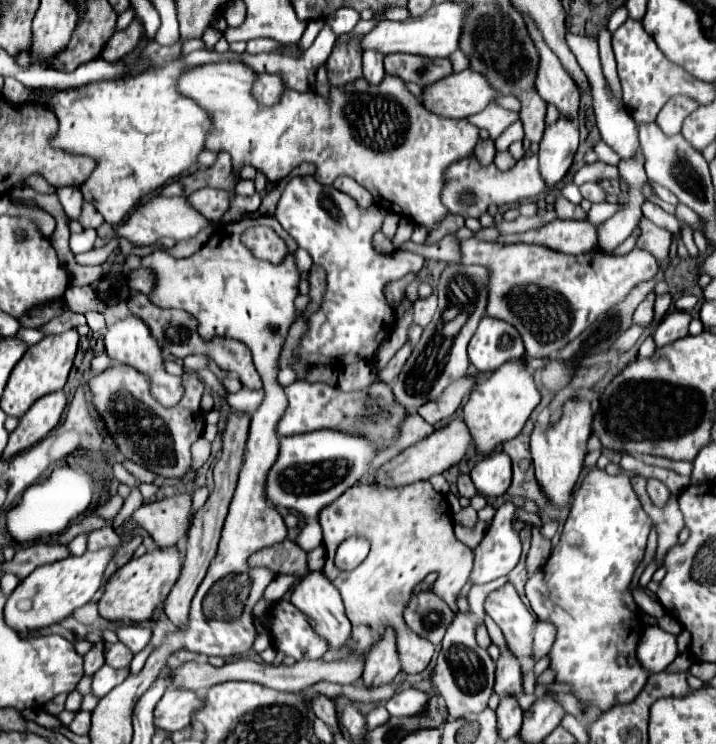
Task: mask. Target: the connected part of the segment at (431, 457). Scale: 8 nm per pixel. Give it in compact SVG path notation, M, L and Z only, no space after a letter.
M452 420L446 426L434 430L432 436L402 450L398 456L382 464L374 474L374 484L382 484L386 488L398 488L398 486L406 486L418 480L428 480L430 476L442 474L450 466L458 464L470 446L472 446L472 440L470 440L470 434L466 432L466 424L462 420Z

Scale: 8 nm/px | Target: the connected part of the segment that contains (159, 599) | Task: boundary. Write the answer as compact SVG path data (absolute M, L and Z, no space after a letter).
M176 546L158 548L152 552L146 552L140 558L132 558L108 578L104 592L98 600L100 616L110 622L150 620L154 612L160 608L160 604L166 600L166 596L170 594L172 586L176 584L180 576L180 566L182 566L182 554Z

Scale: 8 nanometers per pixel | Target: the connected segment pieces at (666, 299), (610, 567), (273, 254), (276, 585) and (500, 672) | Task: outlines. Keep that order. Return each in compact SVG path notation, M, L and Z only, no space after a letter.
M660 294L660 296L656 298L656 308L654 308L656 316L654 316L654 322L652 322L650 330L656 330L656 324L658 324L658 322L664 318L664 314L668 312L668 308L670 308L670 302L672 302L670 294Z
M590 468L582 486L574 492L574 504L570 516L564 524L562 538L552 550L548 562L536 572L530 574L526 582L526 598L530 600L532 610L538 620L550 622L556 626L556 638L548 652L550 668L556 672L556 682L568 684L572 694L586 704L584 722L590 726L600 714L608 712L616 704L630 704L644 690L650 672L646 672L636 656L636 646L642 636L642 620L638 604L630 592L630 582L634 572L644 558L646 540L652 528L652 520L642 510L628 476L608 476L598 468Z
M254 226L242 234L242 244L260 260L270 260L272 264L282 264L286 258L284 240L270 226Z
M278 575L264 590L264 600L268 602L276 602L294 586L295 579L291 579L291 575Z
M500 650L500 658L496 662L496 686L498 696L504 694L520 694L522 692L522 668L518 658L510 650Z

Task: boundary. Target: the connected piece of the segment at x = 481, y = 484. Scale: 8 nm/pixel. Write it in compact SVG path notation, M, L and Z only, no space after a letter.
M494 452L482 458L470 472L470 478L480 494L502 496L512 482L512 462L506 452Z

